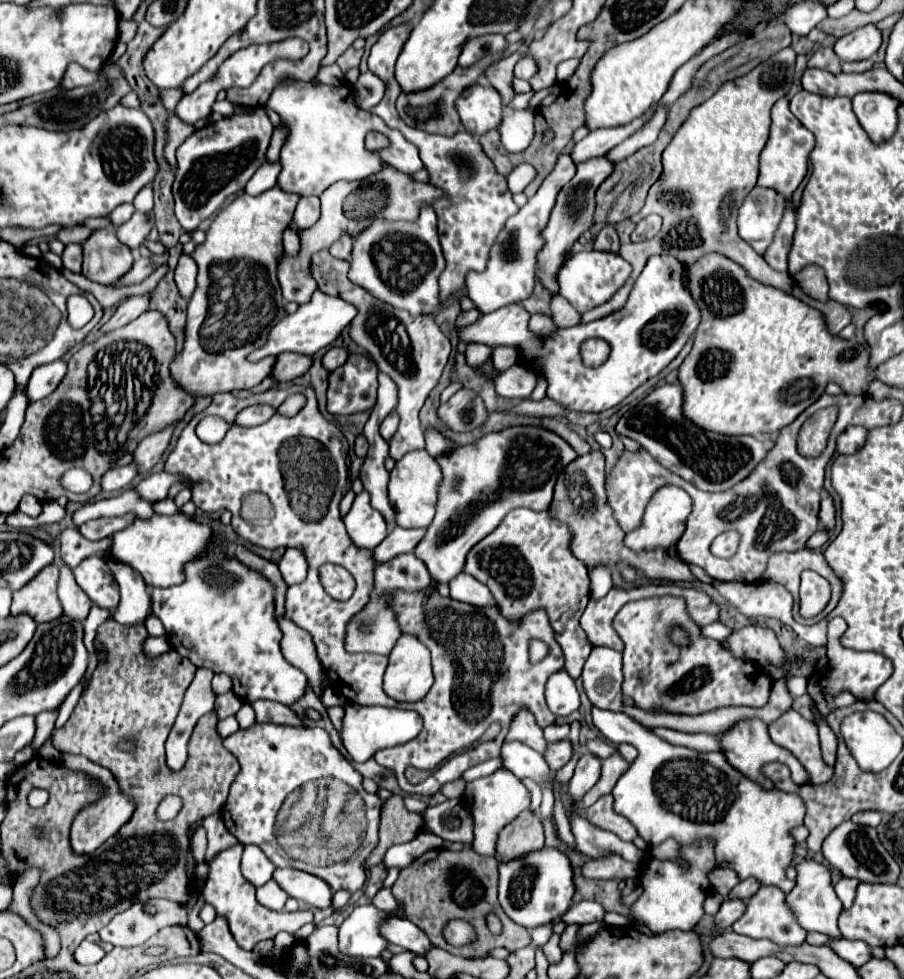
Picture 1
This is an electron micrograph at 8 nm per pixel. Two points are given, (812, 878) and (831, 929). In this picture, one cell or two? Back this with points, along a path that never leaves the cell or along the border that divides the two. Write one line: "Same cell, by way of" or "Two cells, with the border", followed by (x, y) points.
Same cell, by way of (831, 912)

